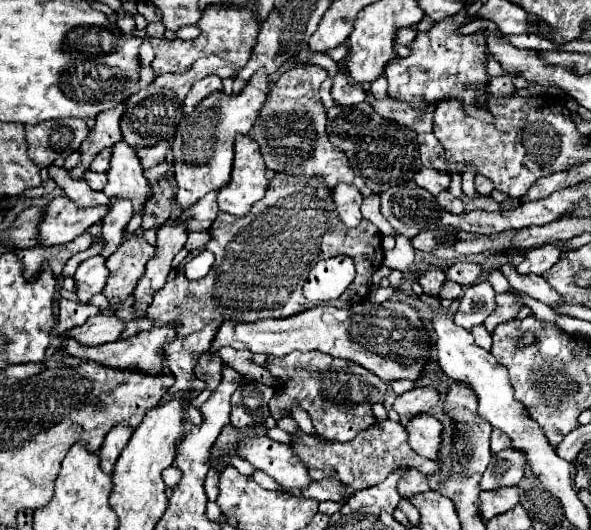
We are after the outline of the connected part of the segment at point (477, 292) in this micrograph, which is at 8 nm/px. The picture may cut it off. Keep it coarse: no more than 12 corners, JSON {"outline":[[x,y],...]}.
{"outline":[[488,280],[470,284],[458,304],[456,324],[482,324],[496,308]]}

